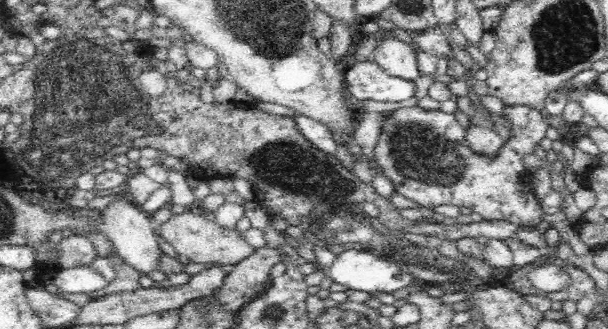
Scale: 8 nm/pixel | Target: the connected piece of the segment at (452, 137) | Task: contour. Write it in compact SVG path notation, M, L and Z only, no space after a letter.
M505 105L503 114L511 124L511 133L498 153L489 158L473 153L464 137L466 130L457 122L454 114L445 114L441 110L423 110L418 106L385 112L383 114L385 123L381 125L373 152L375 160L381 165L382 172L391 180L395 192L417 202L420 206L427 208L441 204L465 206L471 208L472 212L481 214L483 221L507 221L518 228L535 228L544 218L543 206L539 205L531 187L532 173L523 164L523 157L534 154L535 148L545 138L548 118L545 112L520 105Z

